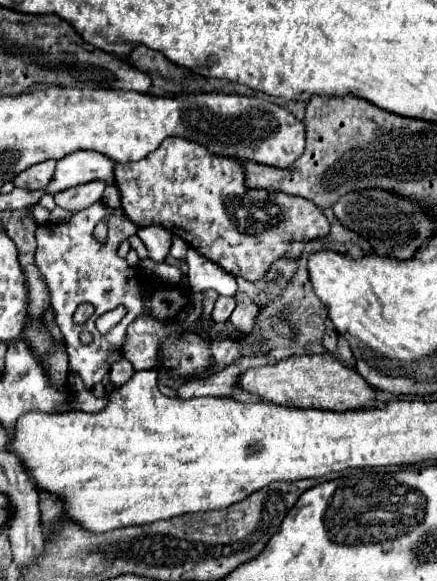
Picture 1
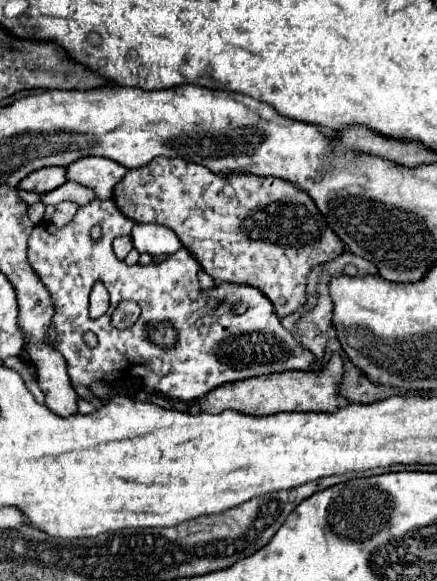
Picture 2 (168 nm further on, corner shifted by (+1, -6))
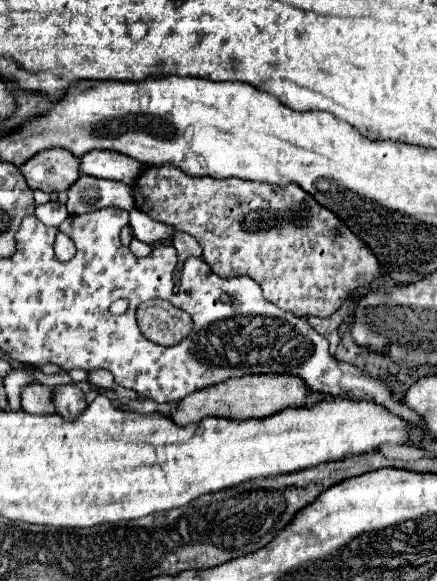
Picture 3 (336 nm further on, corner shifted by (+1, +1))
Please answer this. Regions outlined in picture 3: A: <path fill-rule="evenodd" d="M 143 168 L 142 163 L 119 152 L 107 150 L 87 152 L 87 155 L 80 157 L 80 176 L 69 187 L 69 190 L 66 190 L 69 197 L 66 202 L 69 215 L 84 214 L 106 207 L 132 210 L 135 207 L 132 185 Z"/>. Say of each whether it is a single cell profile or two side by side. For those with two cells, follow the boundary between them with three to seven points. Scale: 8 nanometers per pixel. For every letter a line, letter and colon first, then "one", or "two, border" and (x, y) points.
A: two, border (80, 175), (88, 174), (95, 177), (115, 179), (131, 185)

